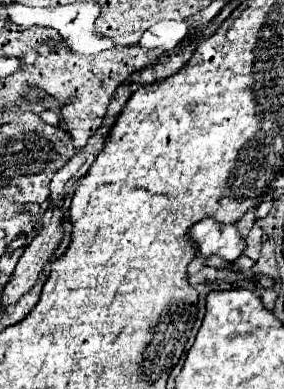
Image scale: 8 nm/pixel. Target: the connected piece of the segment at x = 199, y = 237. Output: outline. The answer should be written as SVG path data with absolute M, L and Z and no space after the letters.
M204 219L190 229L190 237L198 243L198 255L204 259L220 255L226 261L234 261L246 249L246 239L236 225L220 225L214 219Z

